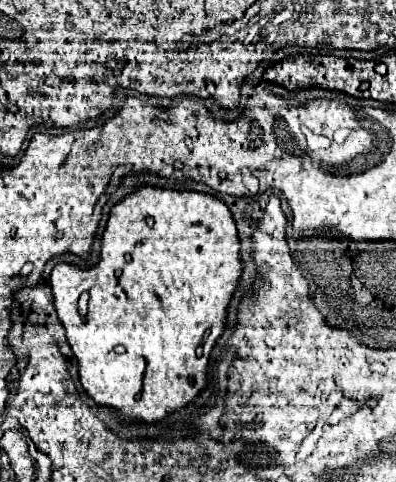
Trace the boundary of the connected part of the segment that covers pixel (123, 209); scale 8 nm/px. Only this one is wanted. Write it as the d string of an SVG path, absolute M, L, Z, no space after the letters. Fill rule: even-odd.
M139 186L135 188L129 196L125 196L117 206L113 206L107 228L101 238L101 258L95 266L91 268L81 268L77 264L69 262L59 262L55 264L51 272L51 288L53 288L53 304L57 310L59 320L63 322L67 330L67 342L79 362L79 376L81 384L87 390L87 394L97 402L97 404L107 404L119 410L121 416L127 420L141 420L141 422L157 422L161 416L189 404L199 390L205 386L205 374L207 374L207 362L209 362L209 352L217 338L223 332L225 326L225 314L227 314L227 304L231 300L231 294L235 292L235 286L241 276L241 260L239 260L239 236L237 228L233 222L233 216L227 208L227 204L211 194L205 192L189 192L189 190L171 190L171 188L157 188L157 186ZM145 216L151 216L155 222L153 226L145 224ZM81 292L89 292L89 308L85 314L85 324L81 324L81 314L79 314L79 296Z

